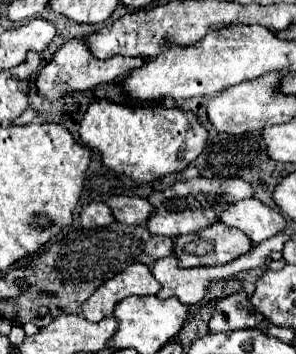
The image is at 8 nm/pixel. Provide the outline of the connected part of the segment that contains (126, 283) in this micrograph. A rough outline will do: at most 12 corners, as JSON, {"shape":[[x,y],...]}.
{"shape":[[143,264],[107,280],[81,312],[89,322],[113,314],[127,296],[151,296],[159,282]]}

